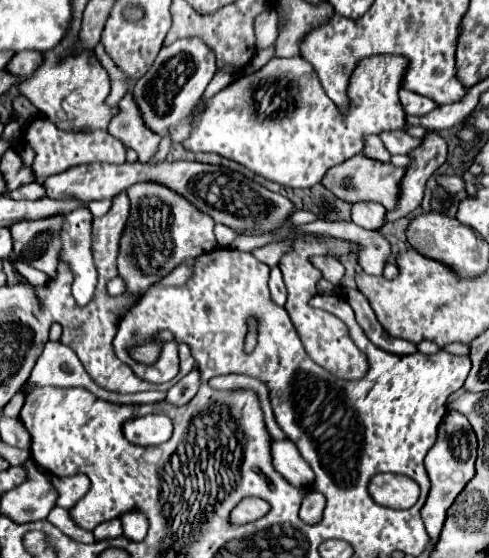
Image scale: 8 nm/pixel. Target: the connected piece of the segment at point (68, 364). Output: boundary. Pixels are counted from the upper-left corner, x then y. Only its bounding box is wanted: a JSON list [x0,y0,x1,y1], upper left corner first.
[28,342,166,404]

